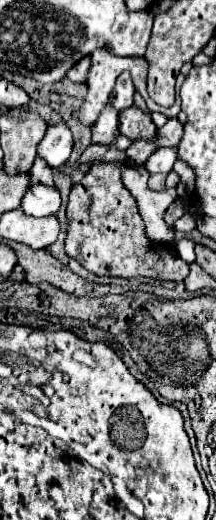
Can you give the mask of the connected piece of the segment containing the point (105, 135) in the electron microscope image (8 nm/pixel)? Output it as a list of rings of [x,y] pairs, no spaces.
[[[111,93],[108,103],[101,111],[99,119],[95,121],[95,125],[91,127],[91,143],[99,143],[99,145],[111,145],[111,141],[115,141],[117,131],[117,119],[119,119],[119,111],[115,111],[112,106],[113,93]]]

